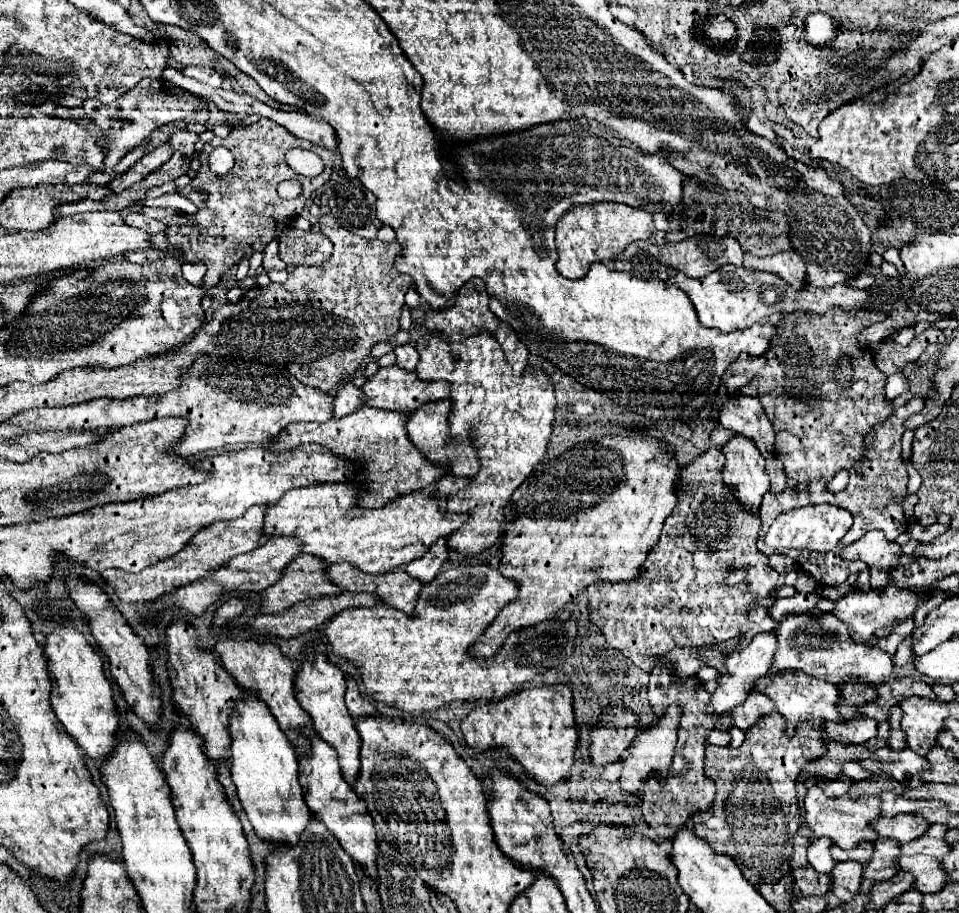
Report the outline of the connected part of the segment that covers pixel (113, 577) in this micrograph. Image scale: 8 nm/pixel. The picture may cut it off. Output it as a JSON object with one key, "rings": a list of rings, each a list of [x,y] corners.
{"rings":[[[255,506],[245,512],[245,516],[237,520],[227,522],[215,522],[203,530],[199,530],[183,550],[169,556],[167,560],[161,560],[153,564],[151,568],[145,568],[139,574],[119,572],[119,570],[103,570],[101,578],[115,590],[121,602],[149,602],[157,600],[165,592],[171,592],[179,586],[191,584],[193,580],[199,580],[199,576],[207,576],[207,572],[213,572],[233,556],[245,554],[249,550],[255,550],[259,546],[259,528],[263,528],[263,508],[267,506]]]}

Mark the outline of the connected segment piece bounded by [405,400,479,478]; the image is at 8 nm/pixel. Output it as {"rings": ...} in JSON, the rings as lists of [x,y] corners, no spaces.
{"rings":[[[439,400],[435,404],[425,404],[423,408],[417,408],[405,422],[407,436],[419,448],[419,452],[427,456],[431,464],[445,468],[453,476],[472,478],[479,471],[479,463],[475,460],[475,448],[465,446],[465,444],[451,444],[449,432],[447,432],[447,416],[451,412],[449,406],[451,406],[449,400]]]}

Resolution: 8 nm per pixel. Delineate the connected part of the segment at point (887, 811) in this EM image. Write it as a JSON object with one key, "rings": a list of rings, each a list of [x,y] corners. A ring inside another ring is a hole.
{"rings":[[[885,792],[883,794],[883,814],[885,816],[897,816],[897,814],[903,814],[903,812],[919,812],[923,808],[921,802],[913,802],[913,800],[897,800],[901,796],[893,794],[893,792]],[[889,800],[895,800],[895,802],[889,802]]]}

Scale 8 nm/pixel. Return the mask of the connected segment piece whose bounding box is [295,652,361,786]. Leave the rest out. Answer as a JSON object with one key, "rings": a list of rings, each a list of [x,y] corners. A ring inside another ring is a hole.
{"rings":[[[321,652],[321,654],[315,656],[315,660],[305,660],[299,666],[295,684],[297,684],[297,700],[307,710],[307,714],[311,716],[313,730],[319,734],[321,740],[325,740],[327,744],[331,744],[337,750],[341,774],[347,780],[347,784],[353,786],[357,776],[359,776],[361,738],[359,738],[359,732],[355,728],[355,722],[353,722],[353,718],[351,718],[351,714],[349,714],[347,706],[345,706],[343,696],[345,696],[347,684],[345,684],[343,672],[335,664],[327,662],[325,652]]]}

